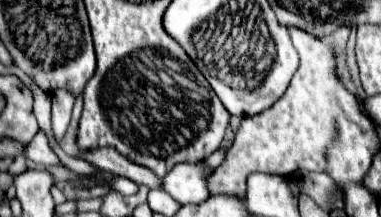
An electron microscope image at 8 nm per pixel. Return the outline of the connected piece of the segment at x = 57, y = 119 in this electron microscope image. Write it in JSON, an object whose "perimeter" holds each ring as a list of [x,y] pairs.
{"perimeter":[[[56,89],[56,93],[52,93],[52,127],[56,139],[62,139],[62,135],[66,133],[74,99],[76,95],[68,89]]]}

